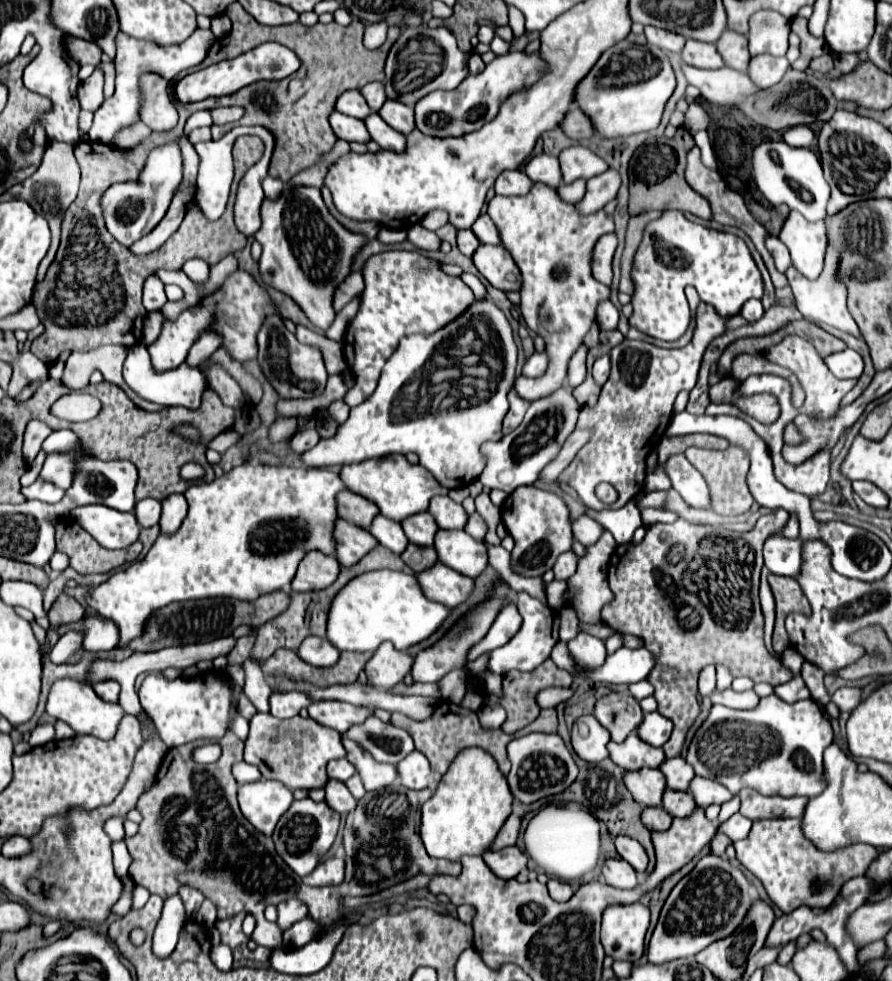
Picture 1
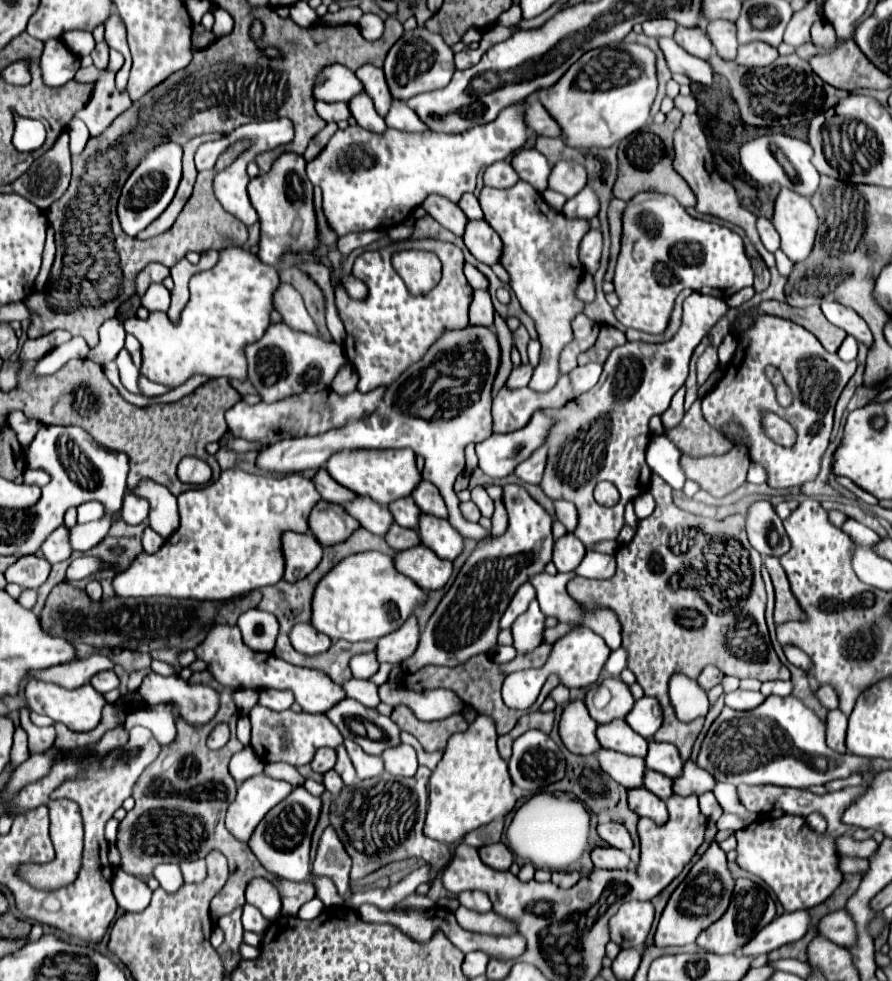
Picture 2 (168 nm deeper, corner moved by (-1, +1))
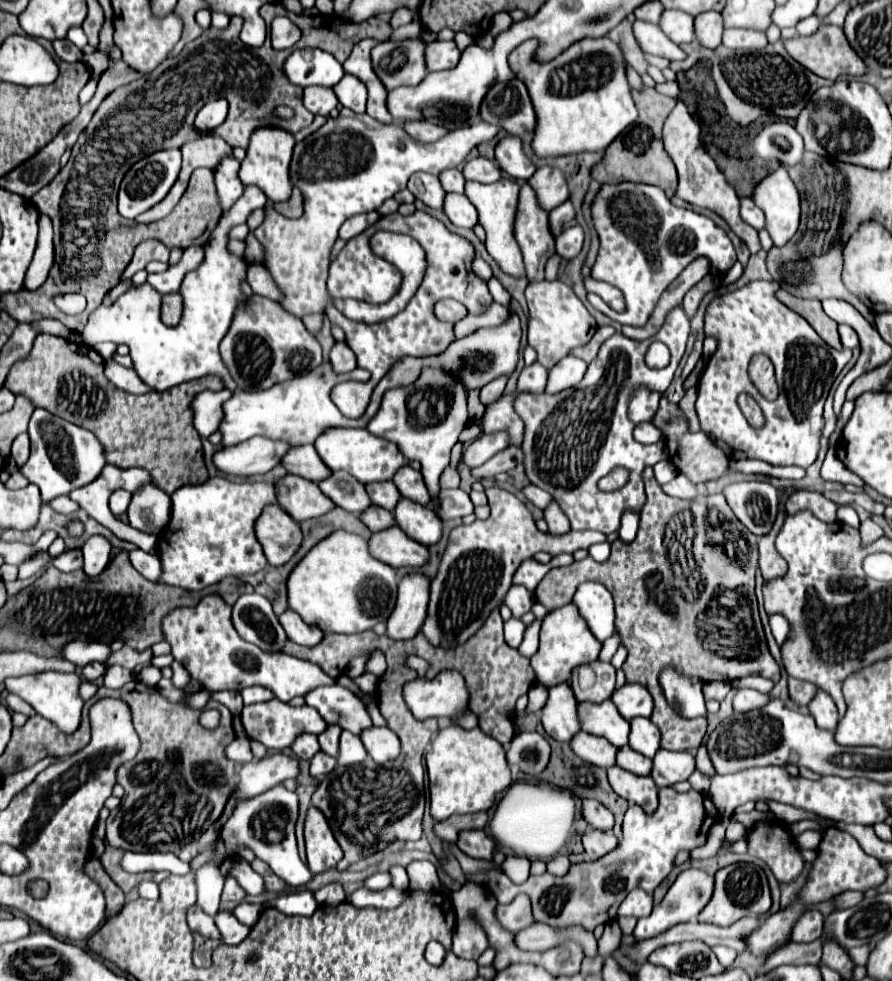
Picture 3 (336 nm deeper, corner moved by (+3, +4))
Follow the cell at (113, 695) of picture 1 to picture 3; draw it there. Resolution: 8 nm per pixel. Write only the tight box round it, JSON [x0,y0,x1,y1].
[82,663,106,681]

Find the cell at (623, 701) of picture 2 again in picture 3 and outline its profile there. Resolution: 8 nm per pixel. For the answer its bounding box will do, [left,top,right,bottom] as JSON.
[570,659,616,703]

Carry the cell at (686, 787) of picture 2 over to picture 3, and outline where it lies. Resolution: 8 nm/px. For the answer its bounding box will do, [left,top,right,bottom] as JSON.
[652,749,696,787]

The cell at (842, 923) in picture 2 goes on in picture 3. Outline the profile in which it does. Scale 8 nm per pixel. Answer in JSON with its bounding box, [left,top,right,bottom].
[790,909,824,943]

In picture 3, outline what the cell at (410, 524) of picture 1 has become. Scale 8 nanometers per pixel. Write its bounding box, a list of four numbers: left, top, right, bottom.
[366,481,402,511]

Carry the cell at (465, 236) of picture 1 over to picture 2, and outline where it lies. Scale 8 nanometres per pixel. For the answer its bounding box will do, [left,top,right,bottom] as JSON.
[422,196,468,238]

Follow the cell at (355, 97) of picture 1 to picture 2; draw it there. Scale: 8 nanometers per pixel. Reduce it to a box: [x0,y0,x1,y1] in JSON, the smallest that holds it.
[314,64,362,102]

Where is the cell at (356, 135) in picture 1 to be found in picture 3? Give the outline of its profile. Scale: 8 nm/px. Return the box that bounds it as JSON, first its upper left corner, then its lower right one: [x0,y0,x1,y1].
[304,87,338,115]

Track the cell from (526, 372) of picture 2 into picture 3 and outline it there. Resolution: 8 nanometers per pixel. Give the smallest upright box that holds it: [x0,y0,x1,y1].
[480,377,508,405]

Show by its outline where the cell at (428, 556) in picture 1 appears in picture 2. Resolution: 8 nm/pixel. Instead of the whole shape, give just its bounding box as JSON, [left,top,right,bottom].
[386,524,420,552]

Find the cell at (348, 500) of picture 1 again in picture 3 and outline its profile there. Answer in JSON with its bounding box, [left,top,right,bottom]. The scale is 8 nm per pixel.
[280,445,330,481]

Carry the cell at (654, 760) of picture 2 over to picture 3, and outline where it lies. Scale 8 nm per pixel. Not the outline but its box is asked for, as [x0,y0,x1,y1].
[628,719,660,759]

